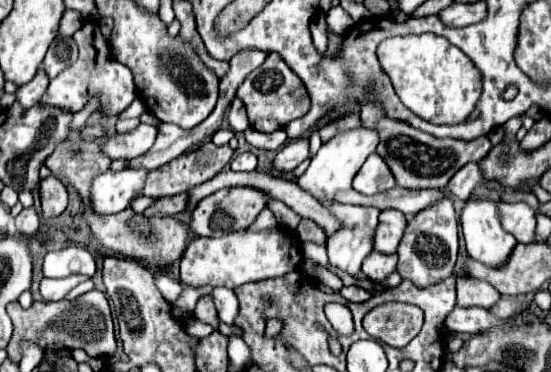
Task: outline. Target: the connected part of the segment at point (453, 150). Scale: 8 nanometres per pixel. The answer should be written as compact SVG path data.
M369 84L365 90L365 98L359 100L361 108L361 122L369 128L377 128L381 142L377 146L377 154L387 162L391 168L397 184L401 188L415 190L415 184L419 184L419 178L451 178L461 166L467 162L481 162L485 158L485 150L491 150L493 144L487 136L465 142L465 140L455 140L455 138L435 138L423 130L413 128L411 124L389 118L385 114L383 104L375 96L375 86Z

